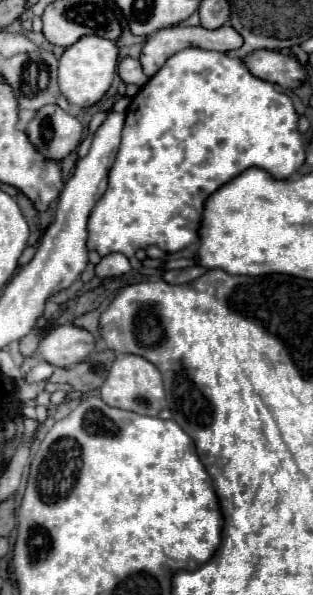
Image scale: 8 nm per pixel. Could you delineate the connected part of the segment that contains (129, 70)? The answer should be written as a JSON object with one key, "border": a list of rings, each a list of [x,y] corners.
{"border":[[[123,58],[121,62],[119,62],[119,68],[117,68],[117,72],[119,72],[119,76],[121,76],[121,80],[125,82],[125,84],[135,84],[135,86],[143,86],[145,82],[147,82],[147,76],[143,74],[143,70],[141,70],[141,64],[139,64],[139,60],[135,60],[135,58]]]}

